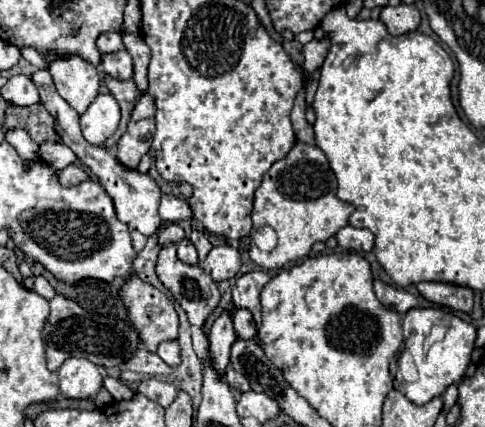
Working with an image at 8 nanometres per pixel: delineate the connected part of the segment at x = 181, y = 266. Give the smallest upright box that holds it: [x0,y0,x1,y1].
[156,244,220,328]

